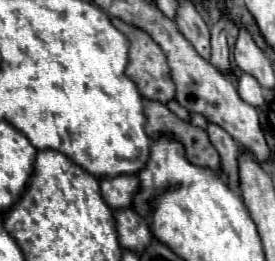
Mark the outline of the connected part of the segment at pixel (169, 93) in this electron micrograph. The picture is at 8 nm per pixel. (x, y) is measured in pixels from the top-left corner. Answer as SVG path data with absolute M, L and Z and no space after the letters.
M112 18L112 24L130 40L128 68L126 74L138 84L146 100L170 102L176 98L176 86L172 82L168 62L160 46L142 30Z

